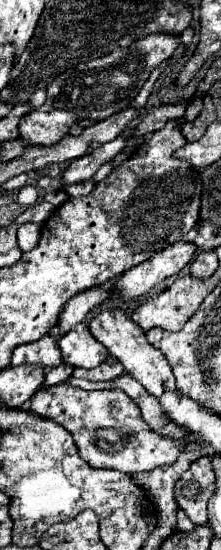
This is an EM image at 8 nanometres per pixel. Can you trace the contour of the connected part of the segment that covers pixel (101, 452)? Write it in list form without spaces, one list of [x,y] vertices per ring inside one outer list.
[[[63,382],[57,386],[43,386],[31,398],[31,410],[39,416],[47,416],[55,420],[65,430],[69,430],[79,448],[79,456],[93,464],[95,468],[119,470],[125,474],[137,474],[151,470],[155,466],[173,464],[183,446],[169,438],[159,436],[143,424],[137,404],[121,390],[101,390],[101,392],[85,392],[81,388],[73,388]]]

